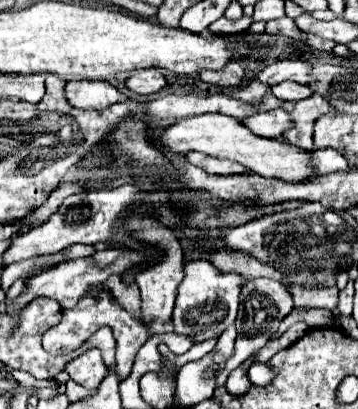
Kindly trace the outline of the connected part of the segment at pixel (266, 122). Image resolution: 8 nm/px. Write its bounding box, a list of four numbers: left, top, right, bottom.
[244,109,292,137]

